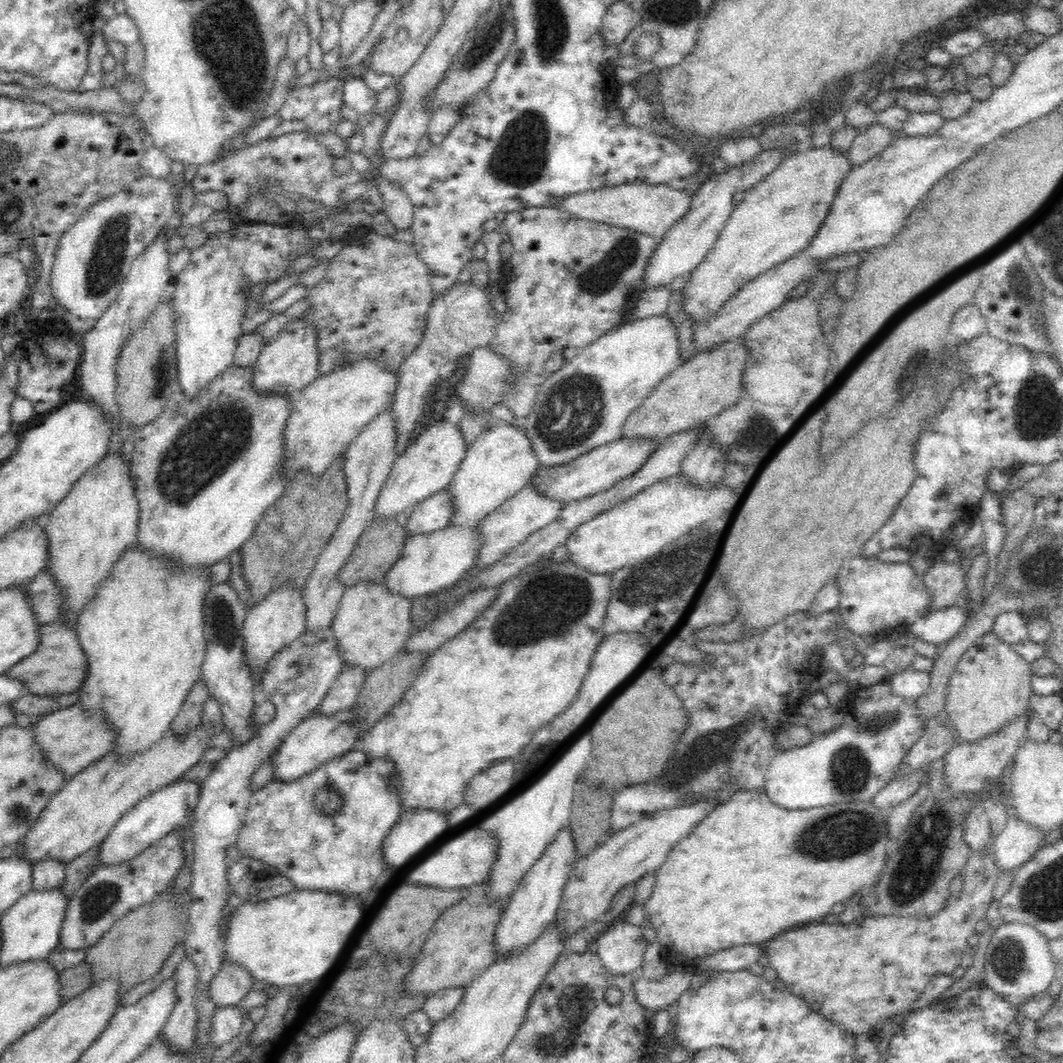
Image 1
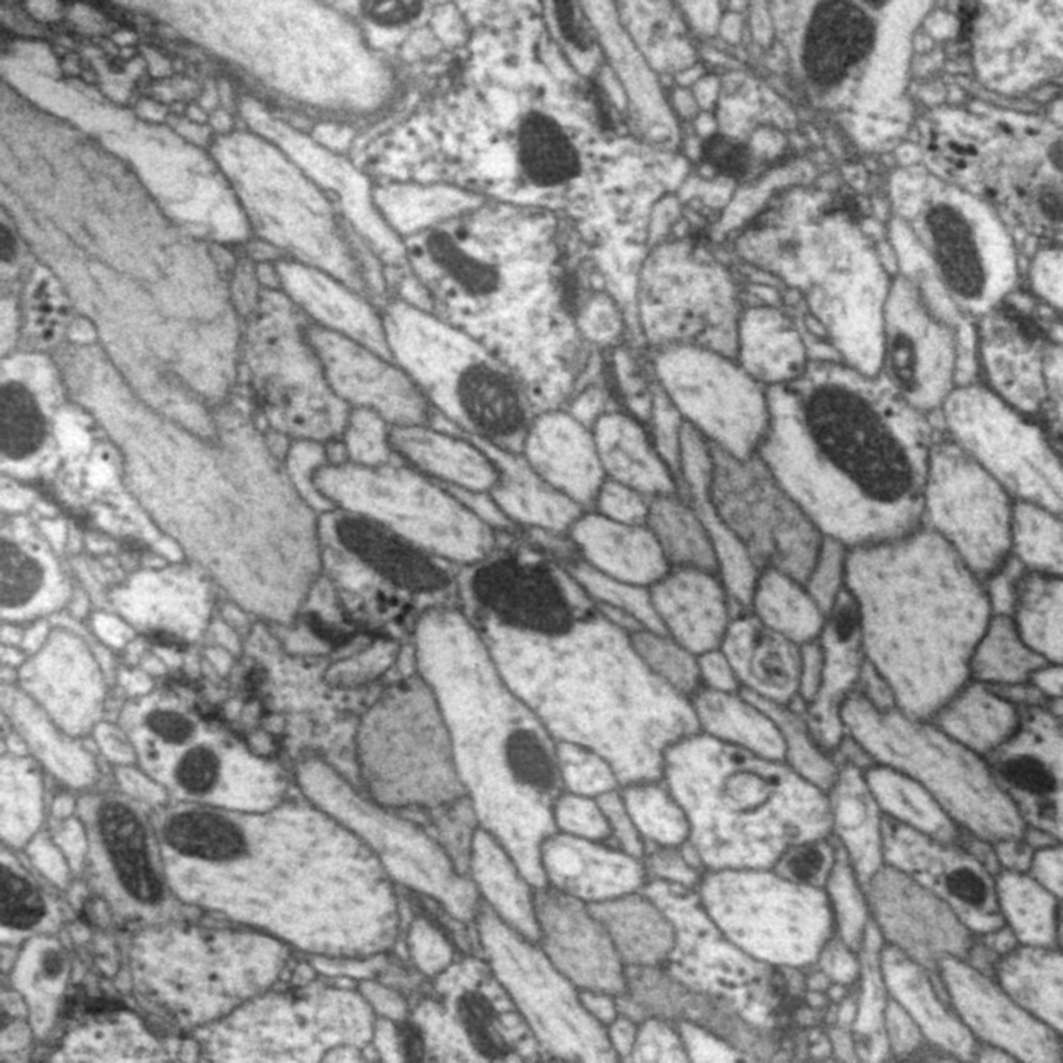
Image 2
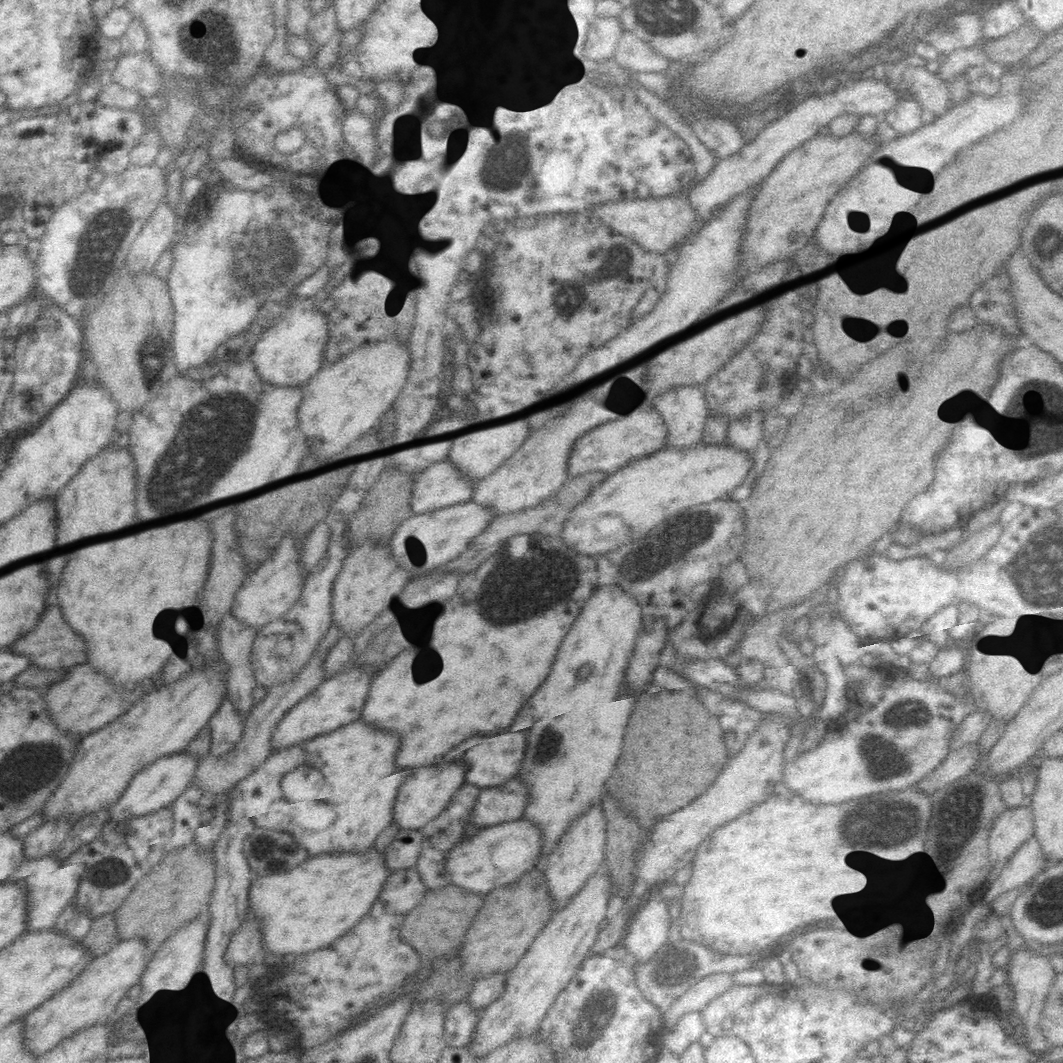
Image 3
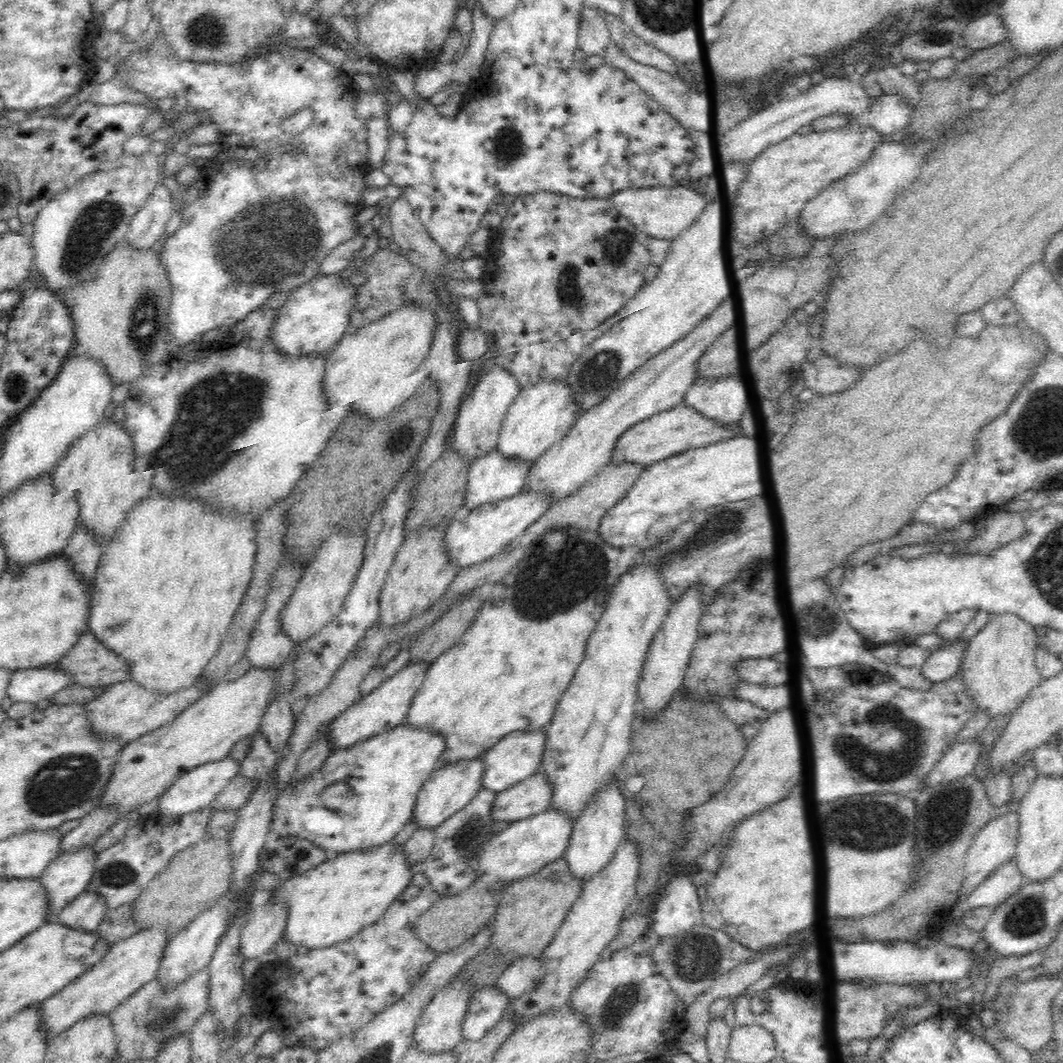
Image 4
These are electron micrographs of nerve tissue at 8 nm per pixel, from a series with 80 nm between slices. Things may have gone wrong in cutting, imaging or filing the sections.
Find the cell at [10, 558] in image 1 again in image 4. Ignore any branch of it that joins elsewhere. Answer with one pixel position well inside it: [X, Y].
[39, 521]

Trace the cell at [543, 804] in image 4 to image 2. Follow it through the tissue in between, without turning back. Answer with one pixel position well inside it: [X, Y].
[574, 814]

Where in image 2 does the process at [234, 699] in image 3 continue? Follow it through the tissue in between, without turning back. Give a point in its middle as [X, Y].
[812, 665]

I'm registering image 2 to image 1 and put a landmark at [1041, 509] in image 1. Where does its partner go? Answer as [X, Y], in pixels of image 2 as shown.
[12, 517]

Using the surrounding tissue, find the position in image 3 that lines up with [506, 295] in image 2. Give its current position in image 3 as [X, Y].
[550, 310]

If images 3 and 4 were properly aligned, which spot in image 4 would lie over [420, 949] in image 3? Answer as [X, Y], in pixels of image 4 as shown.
[433, 948]

